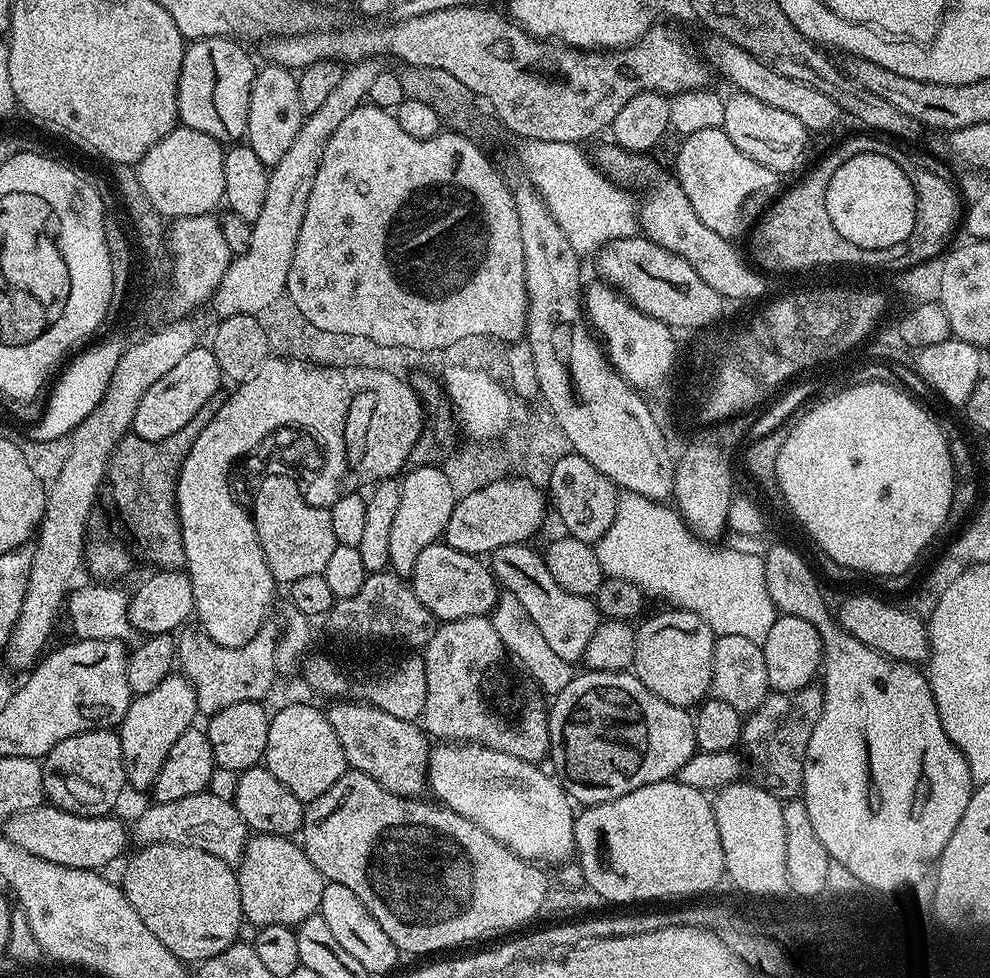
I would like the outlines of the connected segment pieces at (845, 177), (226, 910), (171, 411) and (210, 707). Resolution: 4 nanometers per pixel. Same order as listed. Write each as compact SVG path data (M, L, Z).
M874 154L860 156L860 160L851 160L834 170L830 186L826 186L826 214L846 243L856 240L856 245L868 244L868 248L896 244L912 228L912 188L908 188L908 180L900 176L900 168L892 160Z
M149 844L124 868L122 887L142 922L179 960L203 962L237 943L242 925L237 869L190 846Z
M197 346L171 370L162 374L162 378L158 378L158 382L154 382L146 394L142 394L142 402L138 402L138 411L134 414L132 432L138 438L146 438L150 442L158 442L177 433L221 386L218 358L214 358L211 347Z
M199 626L185 627L179 633L176 640L178 668L182 675L194 686L197 709L203 715L205 712L205 717L211 718L215 712L226 710L226 706L234 706L238 702L263 701L265 699L263 696L271 690L272 683L277 683L276 641L278 636L275 631L271 632L270 628L268 626L260 628L258 634L254 634L254 638L250 638L250 642L246 642L246 646L238 646L237 648L218 646L218 642L214 642L214 638L210 638L210 634L206 634L203 628Z

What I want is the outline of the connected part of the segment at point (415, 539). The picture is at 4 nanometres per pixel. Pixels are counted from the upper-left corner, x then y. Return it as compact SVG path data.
M440 466L435 468L416 468L405 480L399 481L400 497L398 510L394 513L394 522L390 525L390 558L391 571L405 578L411 577L414 562L418 562L418 554L426 550L426 546L437 543L446 530L446 522L450 522L450 514L454 514L454 506L458 499L458 489L451 485L446 473Z

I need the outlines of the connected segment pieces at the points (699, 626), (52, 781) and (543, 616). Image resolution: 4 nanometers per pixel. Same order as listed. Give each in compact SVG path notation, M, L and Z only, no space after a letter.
M667 610L652 616L635 633L635 652L631 671L658 698L689 710L709 695L717 637L693 612Z
M96 728L58 742L43 757L44 794L55 807L79 816L106 816L120 800L128 784L119 731Z
M527 543L507 544L490 554L490 567L496 583L503 591L514 594L522 602L523 609L529 612L534 626L543 638L546 638L550 650L558 654L558 658L566 658L573 662L583 661L587 644L594 638L602 617L595 599L578 594L570 594L570 590L562 590L558 582L554 582L544 557L539 551L528 548Z

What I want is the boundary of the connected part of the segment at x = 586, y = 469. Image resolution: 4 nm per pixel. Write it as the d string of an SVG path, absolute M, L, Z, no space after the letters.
M569 454L558 459L550 470L546 492L550 497L551 507L552 504L556 507L556 512L564 523L563 531L567 535L595 545L606 534L606 530L610 530L616 513L618 489L610 478L606 478L606 474L602 474L602 470L594 470L594 466L586 462L586 458Z

